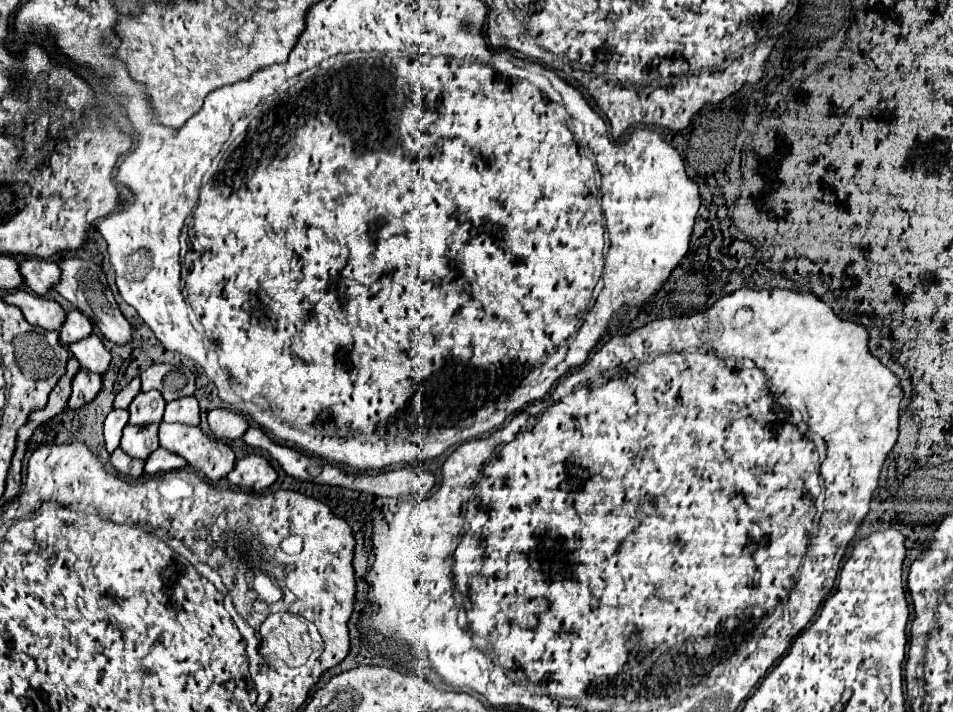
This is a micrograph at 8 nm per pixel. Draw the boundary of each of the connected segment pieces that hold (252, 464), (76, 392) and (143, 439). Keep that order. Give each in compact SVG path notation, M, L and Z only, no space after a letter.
M244 456L234 464L234 470L228 474L230 484L252 490L252 492L260 492L266 490L268 486L272 486L276 482L276 470L270 466L270 462L264 456Z
M80 368L72 380L72 394L70 394L68 406L80 408L80 406L88 404L98 394L100 388L102 388L102 376L94 374L86 368Z
M128 424L124 428L120 448L128 452L128 456L146 460L158 446L160 446L158 444L158 424L146 424L146 426Z

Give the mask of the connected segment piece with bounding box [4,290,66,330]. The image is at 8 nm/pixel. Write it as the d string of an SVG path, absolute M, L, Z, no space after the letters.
M16 290L8 296L4 296L4 302L10 306L16 306L22 310L24 318L32 326L40 326L44 330L58 330L66 312L62 306L50 298L32 296L32 292Z

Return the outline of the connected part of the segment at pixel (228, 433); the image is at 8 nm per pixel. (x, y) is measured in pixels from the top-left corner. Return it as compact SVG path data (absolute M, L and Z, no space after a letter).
M226 408L212 410L208 414L208 422L218 440L234 440L234 438L240 438L248 430L246 416L234 410L226 410Z

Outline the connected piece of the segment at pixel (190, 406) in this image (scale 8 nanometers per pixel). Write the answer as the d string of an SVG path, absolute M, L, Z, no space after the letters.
M190 396L190 398L178 398L168 402L164 412L164 422L180 422L188 426L198 426L200 424L198 400Z

